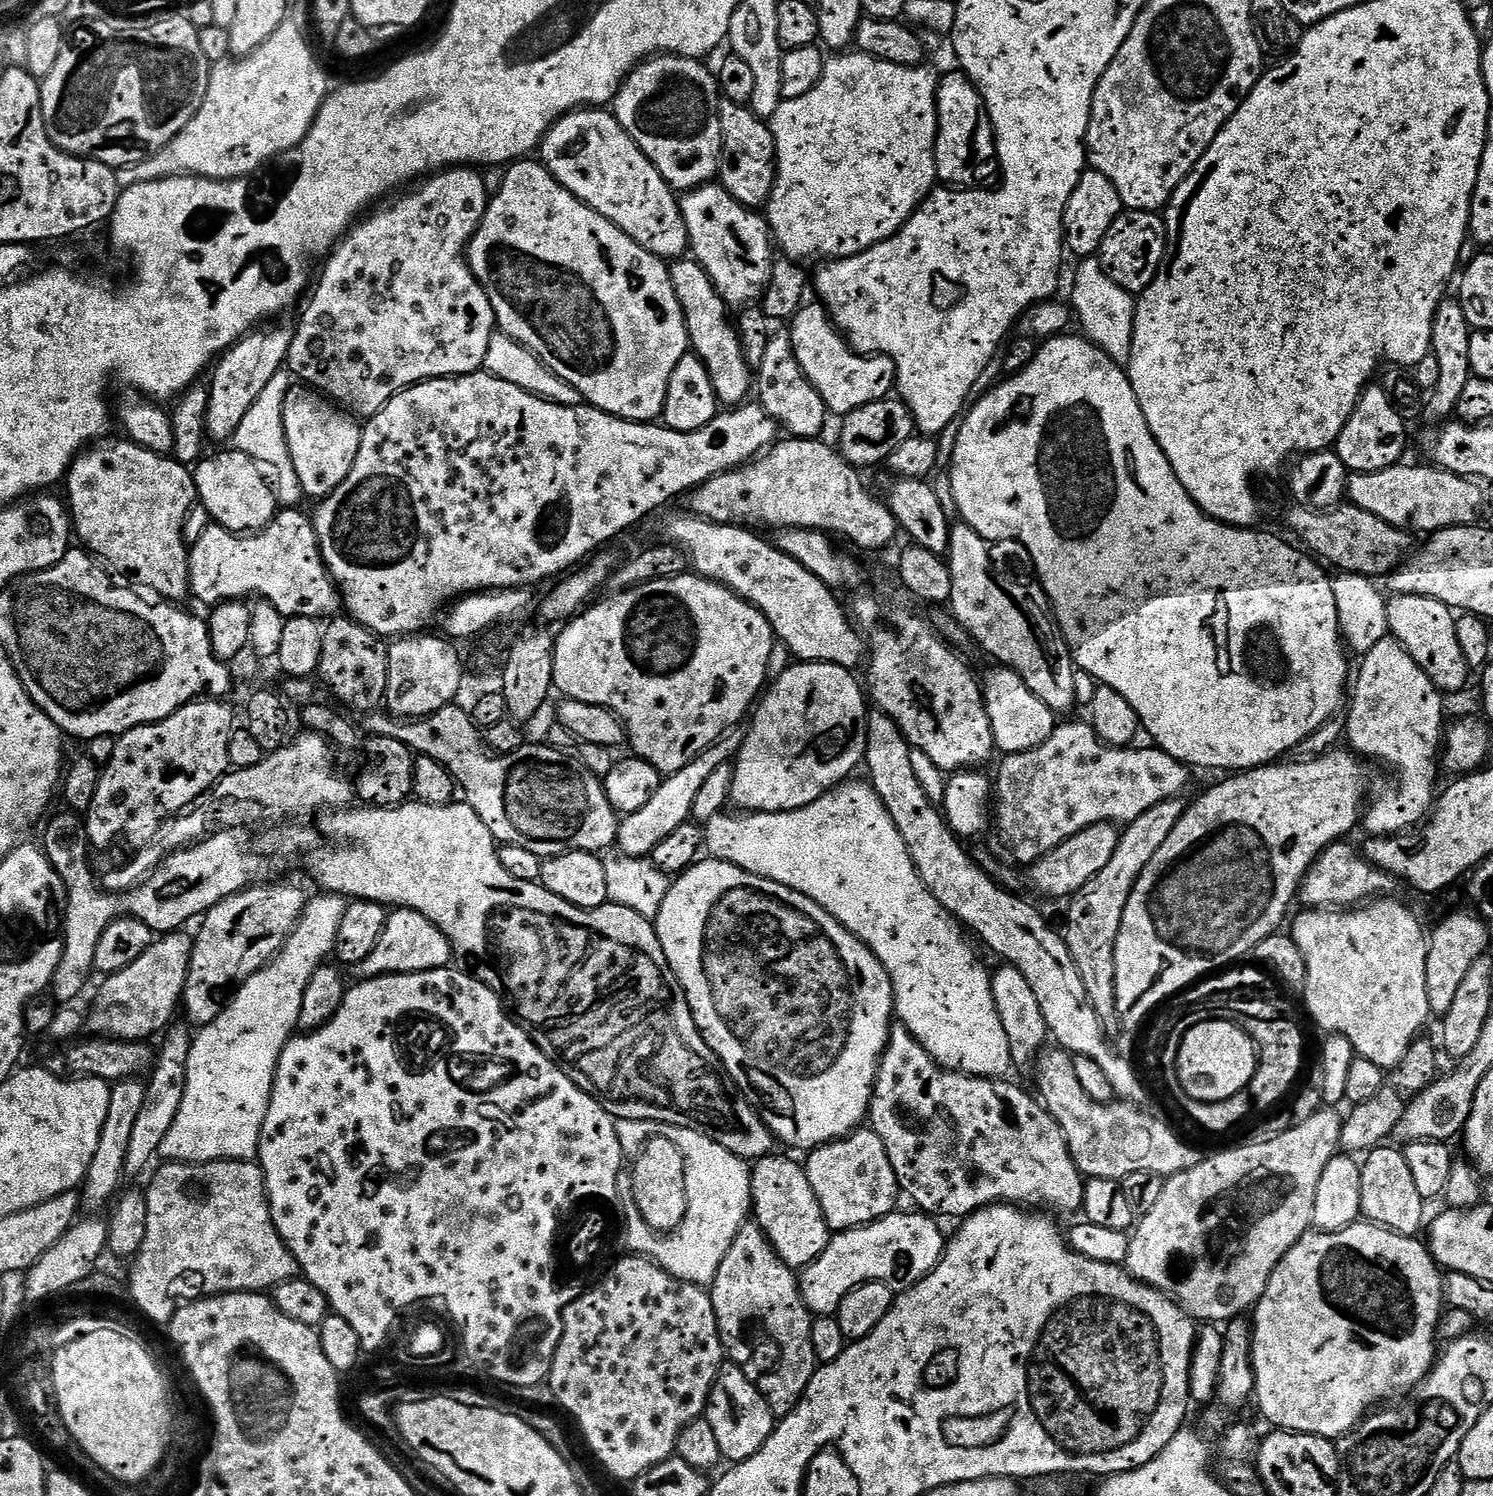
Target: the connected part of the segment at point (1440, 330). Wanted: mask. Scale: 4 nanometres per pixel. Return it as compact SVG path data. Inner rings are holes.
M1445 298L1437 304L1434 326L1432 327L1432 350L1430 355L1438 360L1439 381L1431 390L1422 408L1425 418L1430 423L1436 424L1435 426L1443 425L1449 418L1456 416L1458 398L1462 398L1462 390L1466 387L1466 382L1472 380L1470 338L1473 331L1470 322L1466 322L1466 313L1462 311L1459 299Z

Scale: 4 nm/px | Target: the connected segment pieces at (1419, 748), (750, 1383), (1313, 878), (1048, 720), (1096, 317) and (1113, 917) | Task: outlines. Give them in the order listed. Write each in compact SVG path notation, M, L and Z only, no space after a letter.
M1387 638L1378 642L1378 644L1374 646L1369 653L1362 656L1362 659L1359 662L1361 662L1360 673L1358 673L1357 676L1355 673L1354 687L1350 692L1350 703L1347 705L1347 708L1349 708L1348 716L1346 715L1346 740L1347 743L1352 743L1349 744L1351 751L1355 752L1357 756L1363 758L1365 761L1377 760L1378 763L1385 764L1386 767L1392 768L1393 774L1396 775L1396 785L1394 785L1389 792L1382 793L1381 796L1373 802L1372 809L1370 809L1369 812L1367 809L1366 815L1363 817L1362 824L1365 824L1365 826L1369 828L1369 833L1371 833L1372 836L1395 836L1397 834L1404 834L1409 830L1415 829L1417 826L1423 825L1425 821L1429 819L1430 813L1434 808L1434 797L1438 792L1438 787L1436 788L1435 764L1438 764L1438 761L1441 759L1442 745L1446 735L1446 723L1444 724L1445 697L1442 695L1440 689L1434 686L1434 682L1430 682L1430 678L1422 671L1422 669L1420 669L1418 662L1414 662L1414 658L1410 658L1410 654L1395 638Z
M726 1362L721 1366L706 1409L706 1418L714 1430L724 1460L732 1464L740 1464L758 1454L778 1423L770 1406L766 1406L766 1398L761 1394L757 1381L751 1380L740 1368L743 1367L736 1362Z
M1337 842L1317 856L1316 863L1300 886L1298 900L1308 910L1351 910L1371 901L1373 897L1380 898L1395 893L1392 891L1396 887L1396 877L1375 868L1359 847L1351 848L1348 842Z
M996 666L993 669L988 677L983 677L982 687L984 689L984 705L990 714L990 726L997 749L1001 753L1011 754L1029 752L1038 746L1042 746L1042 742L1046 742L1053 730L1056 729L1057 713L1052 712L1050 706L1046 706L1046 702L1042 702L1042 698L1038 698L1038 694L1034 694L1034 690L1030 690L1030 686L1026 686L1026 682L1022 682L1022 678L1014 670L1003 666Z
M1084 258L1076 268L1076 277L1072 280L1071 311L1075 319L1080 319L1083 335L1098 345L1116 364L1127 365L1132 356L1134 342L1134 314L1137 297L1131 292L1122 290L1114 278L1102 270L1099 259Z
M1183 799L1163 800L1158 806L1150 806L1146 814L1134 818L1121 831L1120 841L1114 856L1098 874L1082 886L1077 895L1071 897L1072 905L1068 908L1068 932L1066 939L1072 949L1072 957L1076 959L1078 970L1082 974L1082 982L1086 982L1086 990L1094 1010L1100 1021L1104 1023L1105 1032L1117 1031L1116 1015L1116 971L1114 970L1114 946L1118 938L1118 930L1122 922L1122 914L1126 910L1126 902L1136 885L1136 879L1146 870L1150 858L1158 854L1158 846L1170 838L1170 830L1178 826L1186 809Z

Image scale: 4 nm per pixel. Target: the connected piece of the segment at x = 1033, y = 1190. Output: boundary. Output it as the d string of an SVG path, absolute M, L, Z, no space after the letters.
M903 1026L893 1027L892 1033L888 1035L888 1044L884 1048L884 1057L880 1060L880 1072L876 1076L876 1089L872 1092L870 1127L873 1132L878 1134L878 1138L882 1138L882 1146L886 1146L886 1154L890 1158L890 1166L894 1166L894 1174L900 1183L901 1193L905 1197L909 1196L917 1204L913 1205L921 1213L931 1214L936 1218L941 1218L940 1216L963 1218L971 1216L980 1208L988 1207L989 1204L1015 1204L1017 1206L1027 1206L1032 1210L1044 1209L1052 1214L1057 1214L1056 1212L1079 1213L1083 1209L1086 1177L1070 1154L1062 1126L1058 1126L1055 1118L1049 1114L1048 1109L1033 1093L1032 1097L1030 1093L1023 1092L1018 1085L1007 1084L1008 1082L1004 1078L967 1076L964 1072L951 1072L949 1068L942 1067L911 1036L907 1028Z

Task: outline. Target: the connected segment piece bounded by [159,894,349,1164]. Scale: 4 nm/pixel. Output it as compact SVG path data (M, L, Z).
M313 895L309 899L298 926L290 934L280 953L236 989L218 1018L214 1018L214 1022L203 1025L195 1033L186 1070L186 1094L182 1094L178 1118L174 1118L160 1147L161 1161L209 1164L215 1160L255 1161L259 1157L262 1122L266 1122L266 1110L270 1106L278 1058L286 1042L297 1031L302 1014L302 994L310 984L314 970L318 970L336 951L338 926L342 926L342 914L349 903L342 896L316 895L320 896Z

